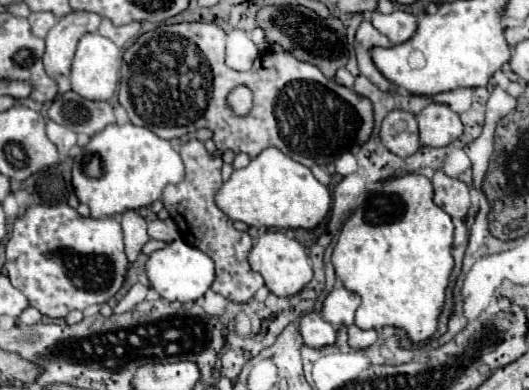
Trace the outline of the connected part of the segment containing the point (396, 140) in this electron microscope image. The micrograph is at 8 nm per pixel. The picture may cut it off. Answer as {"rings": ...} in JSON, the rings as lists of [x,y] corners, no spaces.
{"rings":[[[405,110],[389,112],[381,126],[381,142],[401,158],[417,152],[417,148],[421,148],[421,142],[415,116]]]}

